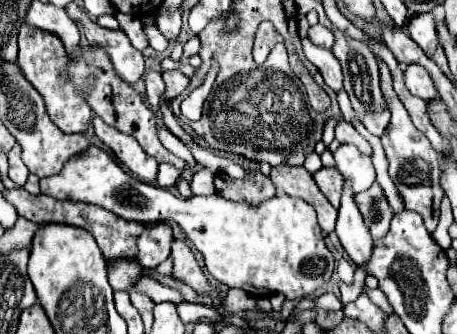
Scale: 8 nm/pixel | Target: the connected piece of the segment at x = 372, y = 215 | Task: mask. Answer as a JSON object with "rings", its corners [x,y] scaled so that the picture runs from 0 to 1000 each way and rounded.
{"rings":[[[818,548],[805,572],[779,578],[779,614],[796,650],[801,680],[810,686],[814,716],[832,716],[853,686],[853,656],[862,650],[862,632],[853,632],[853,614],[845,602],[845,584],[827,548]]]}

